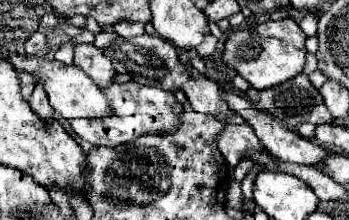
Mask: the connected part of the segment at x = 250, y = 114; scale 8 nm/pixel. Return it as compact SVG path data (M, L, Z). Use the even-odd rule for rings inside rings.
M247 107L237 113L245 117L245 121L257 131L257 137L265 143L265 147L269 147L269 153L273 153L281 161L319 167L327 161L329 155L333 155L329 149L313 143L311 139L299 137L297 131L291 131L281 123L273 121L273 117L265 115L265 111Z

